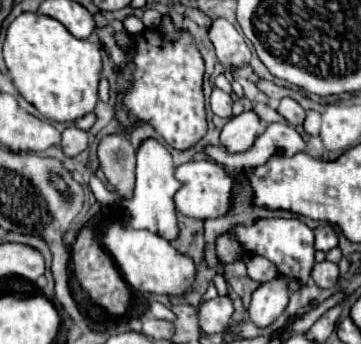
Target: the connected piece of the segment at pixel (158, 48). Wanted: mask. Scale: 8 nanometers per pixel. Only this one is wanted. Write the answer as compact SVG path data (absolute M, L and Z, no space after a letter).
M144 29L136 35L136 83L126 95L130 121L148 121L176 149L188 149L206 135L206 111L202 95L204 61L186 31L176 43L168 43L158 29Z

